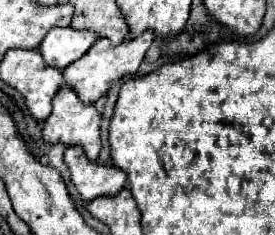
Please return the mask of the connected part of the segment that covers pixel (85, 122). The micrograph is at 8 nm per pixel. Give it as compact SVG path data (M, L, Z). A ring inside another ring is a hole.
M64 82L52 100L52 114L46 118L42 134L48 144L58 144L58 142L62 142L66 146L80 144L84 148L88 160L96 160L100 154L100 148L102 148L100 122L102 122L102 114L98 112L98 108L94 104L80 102L78 94L74 90L70 90L70 86L66 86L66 82Z

